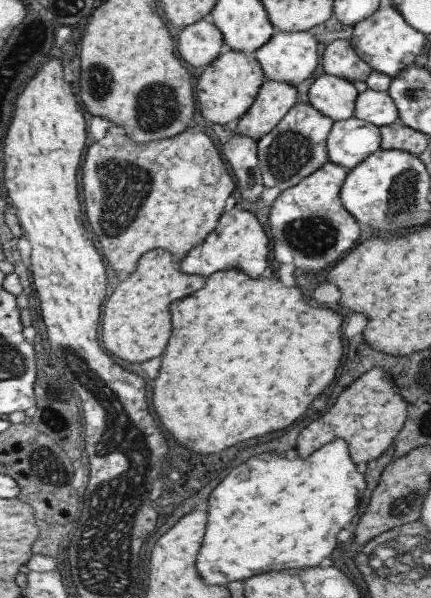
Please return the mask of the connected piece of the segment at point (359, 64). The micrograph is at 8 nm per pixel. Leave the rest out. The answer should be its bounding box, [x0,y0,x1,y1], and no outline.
[322,39,371,80]

